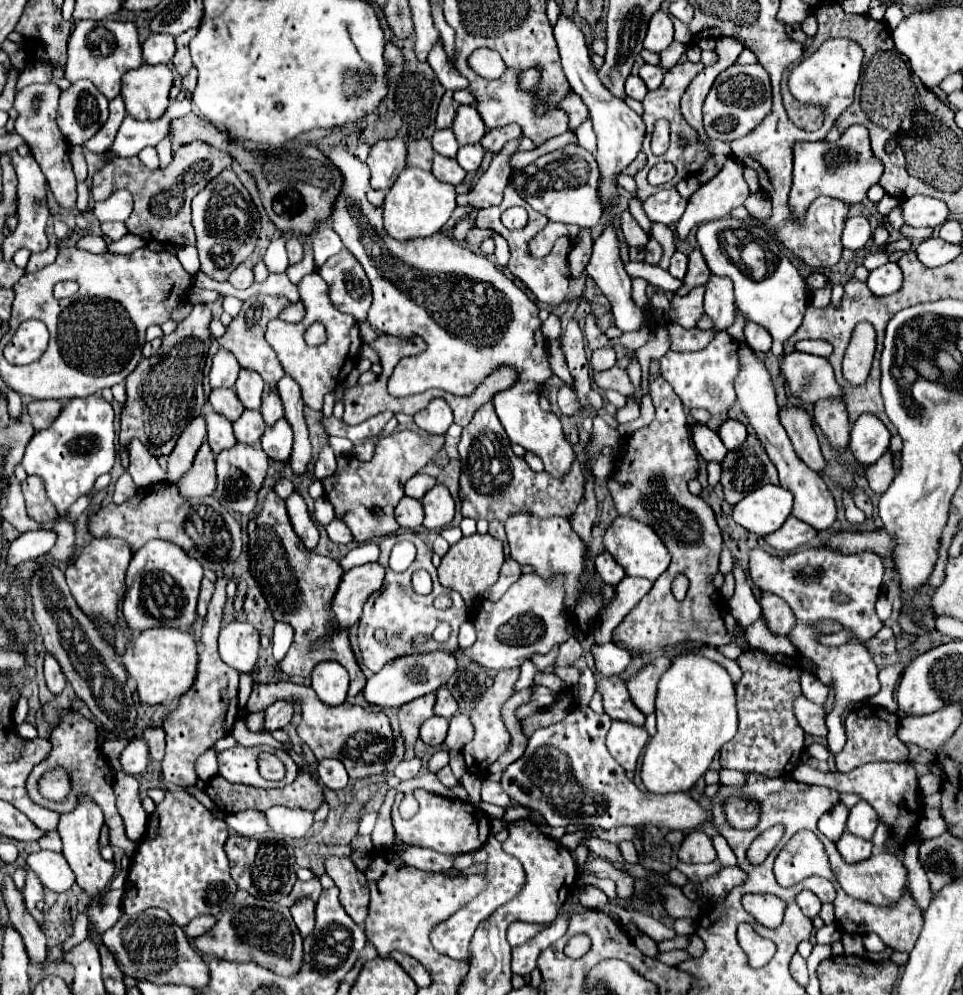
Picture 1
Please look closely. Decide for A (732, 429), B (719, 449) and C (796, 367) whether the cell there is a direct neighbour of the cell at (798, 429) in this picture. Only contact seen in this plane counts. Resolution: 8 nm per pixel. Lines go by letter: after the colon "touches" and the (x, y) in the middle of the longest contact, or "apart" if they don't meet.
A: apart
B: apart
C: touches (802, 406)

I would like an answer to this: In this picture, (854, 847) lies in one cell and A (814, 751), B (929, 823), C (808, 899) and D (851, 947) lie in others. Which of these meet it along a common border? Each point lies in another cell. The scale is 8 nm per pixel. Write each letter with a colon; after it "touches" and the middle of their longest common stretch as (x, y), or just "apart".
A: apart
B: apart
C: apart
D: apart

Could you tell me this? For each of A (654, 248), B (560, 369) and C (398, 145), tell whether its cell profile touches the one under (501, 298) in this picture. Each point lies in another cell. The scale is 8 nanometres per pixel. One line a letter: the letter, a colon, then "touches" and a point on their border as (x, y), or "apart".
A: apart
B: touches (548, 358)
C: touches (369, 173)

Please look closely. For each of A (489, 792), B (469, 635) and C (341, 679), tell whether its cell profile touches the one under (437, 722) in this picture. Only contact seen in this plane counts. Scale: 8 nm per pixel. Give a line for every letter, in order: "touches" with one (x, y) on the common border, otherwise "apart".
A: apart
B: apart
C: apart

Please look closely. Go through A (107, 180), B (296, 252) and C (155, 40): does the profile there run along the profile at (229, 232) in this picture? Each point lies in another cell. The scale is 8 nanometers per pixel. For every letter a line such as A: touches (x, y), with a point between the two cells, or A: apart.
A: touches (195, 196)
B: apart
C: apart

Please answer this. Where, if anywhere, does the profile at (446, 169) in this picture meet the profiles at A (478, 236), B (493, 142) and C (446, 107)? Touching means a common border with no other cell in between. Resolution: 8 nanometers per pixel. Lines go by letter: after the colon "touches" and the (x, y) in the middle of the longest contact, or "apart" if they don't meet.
A: apart
B: apart
C: apart

